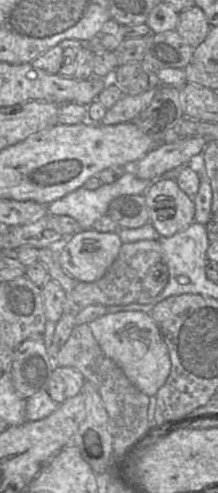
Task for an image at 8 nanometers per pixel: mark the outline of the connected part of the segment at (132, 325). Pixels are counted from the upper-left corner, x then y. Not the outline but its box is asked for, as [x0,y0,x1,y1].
[88,311,171,397]

